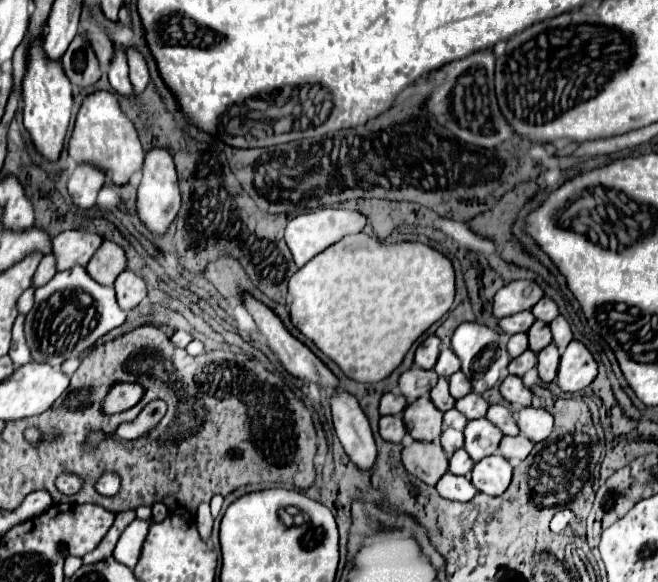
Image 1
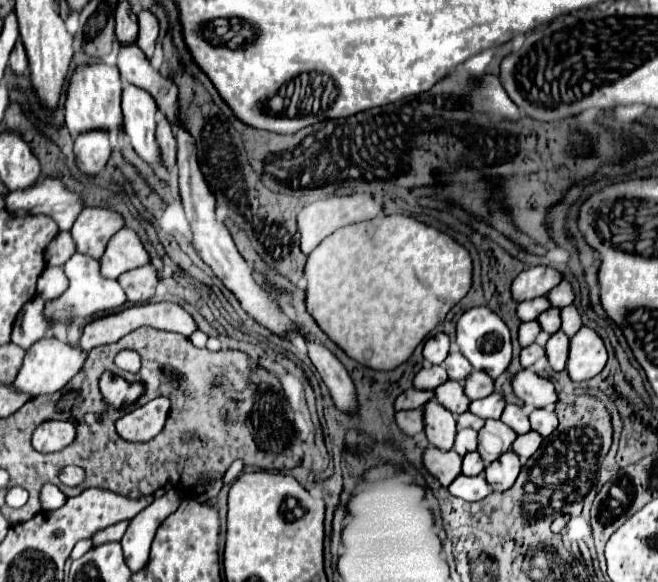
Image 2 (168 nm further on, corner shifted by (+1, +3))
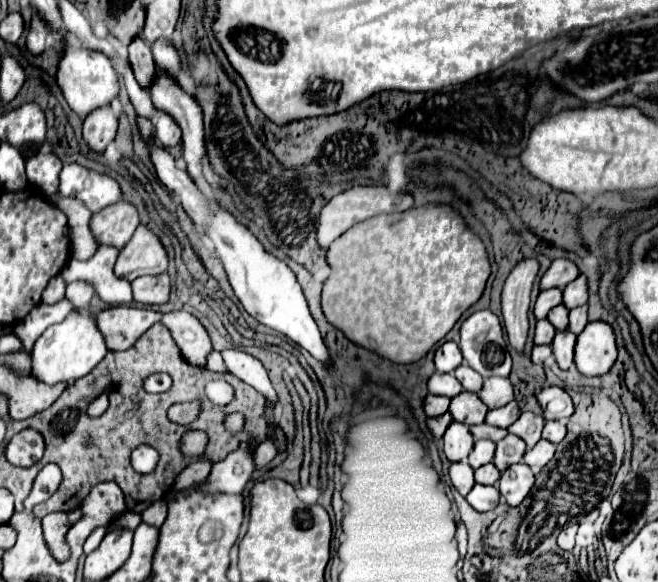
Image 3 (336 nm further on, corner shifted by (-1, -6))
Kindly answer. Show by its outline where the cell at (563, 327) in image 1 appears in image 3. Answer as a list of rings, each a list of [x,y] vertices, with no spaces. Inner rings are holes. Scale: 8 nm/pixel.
[[[587,304],[585,306],[579,306],[579,308],[575,308],[575,310],[571,310],[569,312],[569,332],[573,332],[573,334],[581,334],[583,332],[583,328],[587,326]]]

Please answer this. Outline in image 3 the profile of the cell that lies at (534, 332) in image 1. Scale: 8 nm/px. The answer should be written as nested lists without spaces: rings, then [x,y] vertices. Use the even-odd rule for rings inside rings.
[[[559,304],[559,306],[555,306],[551,312],[549,312],[549,316],[547,316],[547,320],[555,326],[555,330],[565,330],[567,328],[567,314],[569,314],[569,310],[563,306],[563,304]]]

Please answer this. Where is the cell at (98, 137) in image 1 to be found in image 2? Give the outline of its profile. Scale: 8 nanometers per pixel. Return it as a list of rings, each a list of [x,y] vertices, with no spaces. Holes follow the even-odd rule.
[[[93,63],[93,65],[79,65],[75,67],[65,99],[65,123],[73,137],[81,131],[89,129],[117,129],[123,125],[121,115],[121,79],[117,75],[115,65]]]

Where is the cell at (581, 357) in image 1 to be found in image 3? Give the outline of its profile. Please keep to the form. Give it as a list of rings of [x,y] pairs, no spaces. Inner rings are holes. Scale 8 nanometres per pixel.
[[[589,322],[587,328],[577,336],[575,346],[575,366],[587,376],[603,376],[609,372],[617,358],[615,336],[609,324],[605,322]]]

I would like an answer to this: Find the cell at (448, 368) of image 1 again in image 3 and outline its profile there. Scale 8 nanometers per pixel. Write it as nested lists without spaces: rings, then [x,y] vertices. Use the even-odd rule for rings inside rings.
[[[465,362],[459,368],[455,368],[453,374],[461,382],[463,390],[467,390],[467,392],[479,392],[479,388],[483,386],[483,378],[473,368],[469,368]]]

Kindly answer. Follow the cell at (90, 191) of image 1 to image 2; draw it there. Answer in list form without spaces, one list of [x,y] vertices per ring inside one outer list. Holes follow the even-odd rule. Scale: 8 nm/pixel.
[[[83,131],[75,137],[75,159],[87,175],[97,175],[109,161],[111,145],[107,131]]]

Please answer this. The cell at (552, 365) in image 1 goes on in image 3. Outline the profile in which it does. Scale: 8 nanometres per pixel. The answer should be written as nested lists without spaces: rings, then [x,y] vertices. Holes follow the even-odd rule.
[[[563,330],[563,332],[557,332],[555,334],[555,340],[553,340],[551,348],[553,348],[555,360],[557,360],[557,364],[559,364],[561,370],[569,370],[573,366],[575,340],[577,340],[577,336],[571,334],[569,330]]]

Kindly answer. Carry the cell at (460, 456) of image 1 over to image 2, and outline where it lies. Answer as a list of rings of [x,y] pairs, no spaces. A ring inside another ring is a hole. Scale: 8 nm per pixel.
[[[477,451],[463,457],[463,475],[479,475],[485,469],[485,463]]]

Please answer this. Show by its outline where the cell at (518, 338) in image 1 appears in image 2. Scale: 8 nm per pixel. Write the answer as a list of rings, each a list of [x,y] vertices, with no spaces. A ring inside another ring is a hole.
[[[537,319],[529,321],[529,323],[521,323],[521,327],[519,327],[519,343],[521,343],[521,347],[531,345],[535,341],[535,337],[539,335],[539,331],[541,331],[541,325],[537,323]]]

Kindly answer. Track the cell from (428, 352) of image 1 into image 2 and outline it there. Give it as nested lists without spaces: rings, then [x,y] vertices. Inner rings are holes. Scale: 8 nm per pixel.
[[[437,333],[435,337],[431,337],[423,347],[423,355],[429,363],[441,365],[449,355],[449,337],[445,333]]]

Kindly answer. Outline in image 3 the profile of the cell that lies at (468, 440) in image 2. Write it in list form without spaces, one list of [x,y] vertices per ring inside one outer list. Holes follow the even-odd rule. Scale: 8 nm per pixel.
[[[475,440],[475,446],[469,454],[469,466],[471,468],[479,468],[487,462],[491,462],[491,456],[495,452],[495,442],[491,440]]]

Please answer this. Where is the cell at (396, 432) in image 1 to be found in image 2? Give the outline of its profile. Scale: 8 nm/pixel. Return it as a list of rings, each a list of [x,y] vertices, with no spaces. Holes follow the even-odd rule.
[[[411,409],[411,411],[397,411],[397,425],[407,433],[407,435],[417,435],[423,433],[423,409]]]

